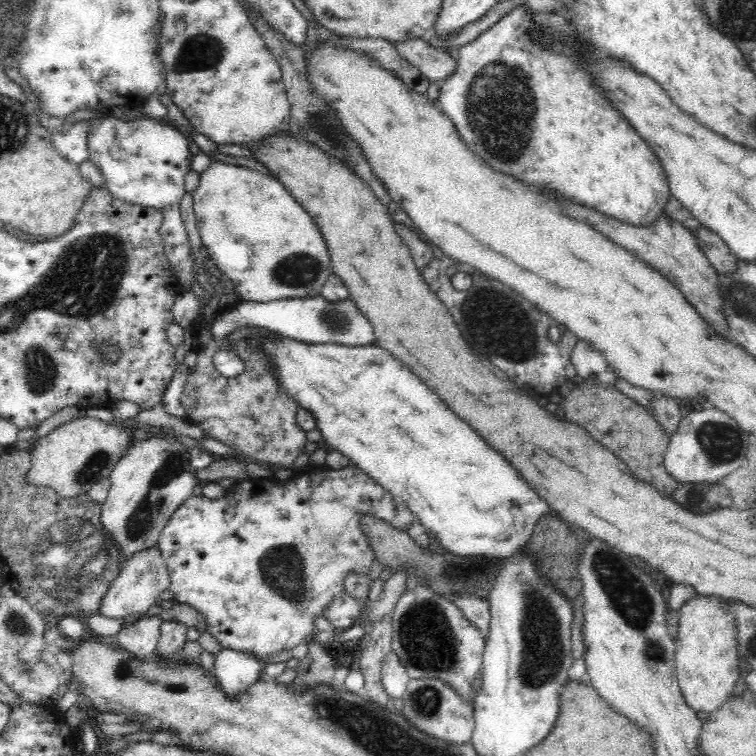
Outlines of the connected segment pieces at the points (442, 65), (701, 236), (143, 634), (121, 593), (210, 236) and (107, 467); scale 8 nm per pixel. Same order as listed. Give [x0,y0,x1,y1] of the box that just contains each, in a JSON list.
[[394,38,456,83],[691,225,739,274],[118,615,163,660],[97,546,171,618],[192,161,333,302],[26,415,134,499]]

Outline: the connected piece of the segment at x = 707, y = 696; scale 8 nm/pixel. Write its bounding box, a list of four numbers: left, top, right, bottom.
[675,594,747,716]

